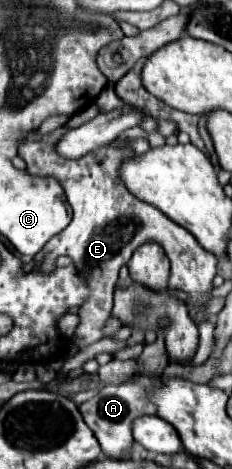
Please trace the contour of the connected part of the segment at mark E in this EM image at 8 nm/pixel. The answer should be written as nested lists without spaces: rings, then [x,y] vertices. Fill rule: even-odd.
[[[58,128],[46,136],[40,136],[36,132],[18,132],[16,136],[18,156],[28,164],[28,172],[36,176],[58,178],[74,210],[72,224],[68,224],[58,236],[54,236],[54,240],[50,240],[50,244],[46,244],[46,248],[42,248],[42,252],[38,252],[38,256],[34,258],[36,262],[40,262],[40,270],[48,272],[48,266],[54,266],[56,256],[68,254],[78,272],[82,272],[88,280],[90,296],[78,310],[80,326],[76,328],[76,334],[72,338],[74,344],[84,348],[102,338],[102,324],[106,322],[106,318],[110,318],[112,312],[112,294],[118,284],[118,270],[130,260],[132,252],[146,242],[160,244],[170,258],[170,288],[190,294],[190,306],[208,302],[212,278],[216,276],[216,256],[206,252],[188,230],[172,222],[158,208],[138,200],[132,192],[128,192],[122,180],[118,180],[118,164],[122,164],[126,156],[134,156],[134,150],[130,146],[118,148],[106,144],[78,160],[62,160],[62,156],[54,152],[54,144],[58,144],[62,132],[66,132],[66,128]]]

